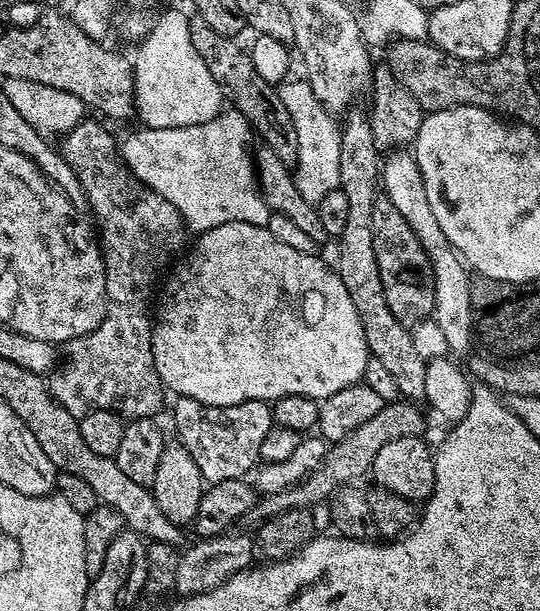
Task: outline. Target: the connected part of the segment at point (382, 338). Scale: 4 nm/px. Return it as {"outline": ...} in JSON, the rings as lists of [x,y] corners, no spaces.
{"outline":[[[352,112],[343,114],[340,125],[338,171],[340,189],[346,194],[347,215],[345,230],[338,239],[340,249],[336,270],[350,293],[354,307],[358,310],[366,334],[369,356],[380,361],[392,374],[394,383],[405,400],[418,403],[425,397],[427,362],[415,350],[411,330],[394,317],[394,313],[386,304],[374,252],[373,209],[374,199],[380,187],[382,151],[374,143],[374,131],[370,131],[368,113]]]}

